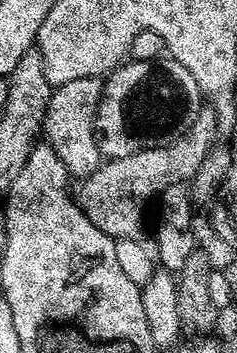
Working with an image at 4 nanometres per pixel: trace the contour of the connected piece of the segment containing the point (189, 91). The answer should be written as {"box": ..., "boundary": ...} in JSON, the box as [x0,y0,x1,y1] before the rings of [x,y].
{"box":[96,59,202,158],"boundary":[[[171,59],[163,65],[164,73],[153,62],[129,60],[107,74],[104,94],[96,108],[96,142],[101,158],[125,157],[171,143],[196,122],[202,98],[194,75],[182,63]]]}

